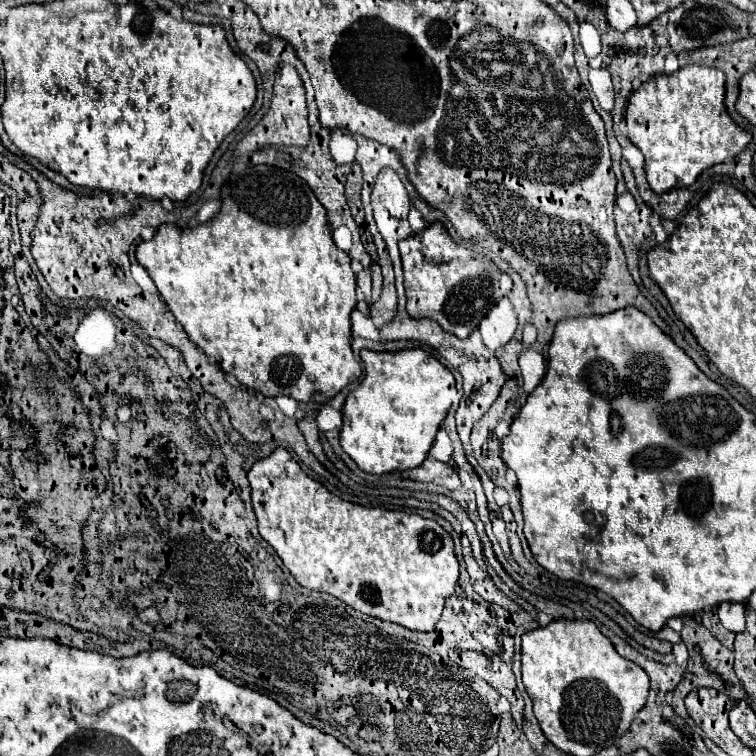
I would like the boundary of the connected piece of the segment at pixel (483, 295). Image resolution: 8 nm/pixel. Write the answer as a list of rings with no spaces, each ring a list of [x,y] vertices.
[[[442,222],[428,224],[422,232],[404,238],[400,244],[406,286],[406,310],[412,318],[432,318],[444,332],[468,338],[488,310],[512,290],[512,278],[488,256],[474,256],[456,244]]]

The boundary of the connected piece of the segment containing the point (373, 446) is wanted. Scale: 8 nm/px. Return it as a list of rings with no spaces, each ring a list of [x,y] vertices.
[[[420,348],[400,352],[360,352],[364,362],[362,384],[348,394],[340,444],[368,474],[386,474],[420,466],[444,422],[454,394],[454,376],[434,356]]]

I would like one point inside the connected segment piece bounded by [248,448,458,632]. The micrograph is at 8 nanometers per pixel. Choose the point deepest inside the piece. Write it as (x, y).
(400, 567)

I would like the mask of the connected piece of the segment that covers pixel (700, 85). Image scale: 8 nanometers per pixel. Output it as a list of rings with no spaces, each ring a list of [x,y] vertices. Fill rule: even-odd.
[[[700,64],[684,66],[674,74],[648,78],[632,92],[626,110],[628,138],[646,158],[646,176],[654,192],[690,186],[702,170],[738,156],[752,134],[742,130],[724,108],[724,72]]]

